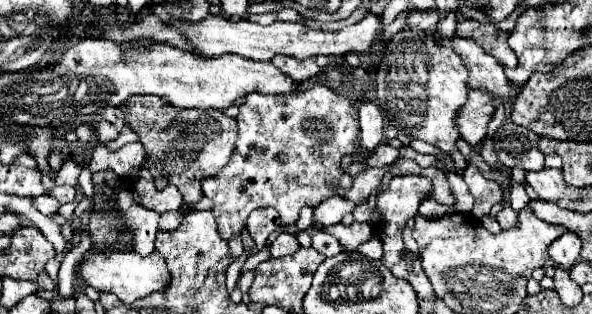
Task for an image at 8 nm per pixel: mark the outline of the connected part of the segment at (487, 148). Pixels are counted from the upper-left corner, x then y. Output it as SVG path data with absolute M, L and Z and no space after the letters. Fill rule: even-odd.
M485 138L483 142L481 142L481 150L479 150L479 154L483 156L483 160L487 162L487 164L491 164L491 166L497 166L497 156L495 156L495 150L493 150L493 138Z

